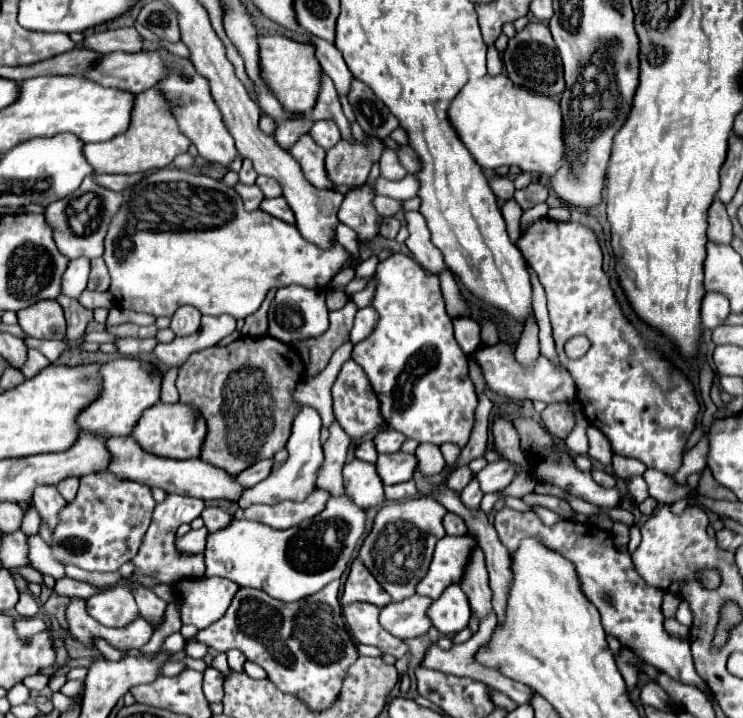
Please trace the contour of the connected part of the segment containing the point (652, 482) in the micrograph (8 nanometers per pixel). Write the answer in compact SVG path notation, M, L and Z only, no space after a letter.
M647 469L643 473L643 479L645 479L647 487L649 487L649 495L653 499L657 499L659 503L673 503L673 501L685 497L689 493L689 489L691 489L689 485L687 487L677 485L675 479L667 477L665 473L661 473L657 469Z

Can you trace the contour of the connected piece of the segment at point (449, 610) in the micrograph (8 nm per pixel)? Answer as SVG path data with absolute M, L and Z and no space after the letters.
M449 585L445 593L437 601L433 601L427 615L441 633L453 635L467 627L469 617L471 617L471 607L461 587Z

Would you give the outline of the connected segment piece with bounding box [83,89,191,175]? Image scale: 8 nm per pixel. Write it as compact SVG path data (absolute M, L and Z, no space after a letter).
M147 89L139 95L135 95L129 129L125 133L113 137L111 141L87 143L83 147L83 155L97 175L103 175L103 173L145 173L151 169L167 167L175 159L175 155L187 151L189 143L191 141L179 131L175 117L169 113L165 99L159 97L157 89Z

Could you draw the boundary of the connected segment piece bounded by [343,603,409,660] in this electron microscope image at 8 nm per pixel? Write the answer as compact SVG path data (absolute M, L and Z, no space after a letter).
M351 603L343 607L347 625L359 644L373 645L382 653L392 655L396 660L401 659L409 647L405 641L393 637L379 625L379 611L379 607L367 603Z

